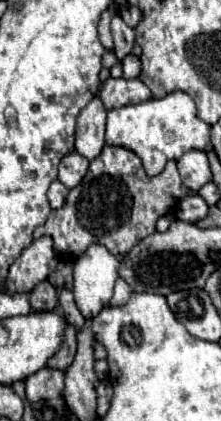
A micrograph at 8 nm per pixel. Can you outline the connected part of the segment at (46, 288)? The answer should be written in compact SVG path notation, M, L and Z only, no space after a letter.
M42 281L32 289L30 303L36 311L54 311L58 305L58 291L48 281Z

